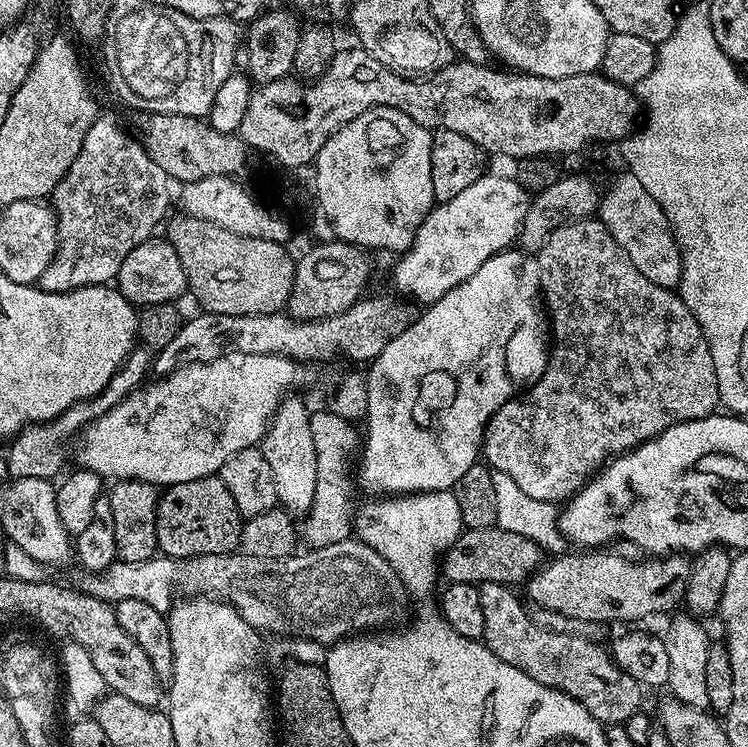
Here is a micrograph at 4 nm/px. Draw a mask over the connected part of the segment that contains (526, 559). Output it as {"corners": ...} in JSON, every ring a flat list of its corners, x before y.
{"corners":[[495,526,491,528,469,528,460,533,452,547,442,557,442,576,448,584,474,584,485,582,498,582,509,586,527,581,528,577,545,563,546,552,540,545,530,538,522,538,522,534,510,534,510,530,502,530]]}

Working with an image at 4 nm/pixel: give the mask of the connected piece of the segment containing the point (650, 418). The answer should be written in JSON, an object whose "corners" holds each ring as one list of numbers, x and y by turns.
{"corners":[[599,218,554,230,538,250,536,261,550,321,548,365,537,384,507,400,492,415,484,430,482,456,495,471,510,474,530,498,564,502,613,458,662,435,670,426,713,415,720,395,706,334,686,302,673,289,650,282]]}

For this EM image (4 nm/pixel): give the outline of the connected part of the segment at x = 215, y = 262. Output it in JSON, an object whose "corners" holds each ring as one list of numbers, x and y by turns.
{"corners":[[187,214,173,215,167,221,166,238,174,250,178,250,178,258,182,258,182,270,186,270,188,279,187,291,196,295,199,306,205,312,214,314,234,314,235,316,253,316,254,314,274,314,284,312,288,306,290,290,294,286,294,270,296,260,287,252,284,244,276,244,272,240,239,236,214,222,206,222]]}

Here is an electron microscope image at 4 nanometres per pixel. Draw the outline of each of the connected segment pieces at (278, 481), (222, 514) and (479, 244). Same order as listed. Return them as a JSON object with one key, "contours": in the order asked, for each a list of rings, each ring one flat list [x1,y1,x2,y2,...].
{"contours":[[[289,394,285,396,284,401,280,403,278,406,278,410,272,416,272,422,268,426,268,433,264,435,264,439,262,441,262,451,264,453,264,457,266,458,266,463,270,465,270,470,274,474,274,486,278,486,278,501,289,513,297,514,296,512,300,512,300,514,307,513,311,504,314,502,314,492,315,492,315,483,317,481,317,463,315,462,315,452,314,452,314,443,313,437,310,434,310,408,307,408,306,405,303,404,302,401,299,400,299,395]],[[219,475,169,485,156,507,155,540,159,553,175,560,227,555,239,547,244,518]],[[491,174,480,176,478,182,474,182,474,186,466,186,462,194,439,201,416,231,414,242,408,247,407,252,397,259,400,261,392,272,392,280,396,283,397,290,404,296,417,296,423,301,423,305,433,304,435,300,454,290,454,286,466,282,466,278,470,278,470,274,474,274,478,266,482,266,482,262,513,247,520,235,520,227,528,213,529,203,529,192,511,175]]]}

